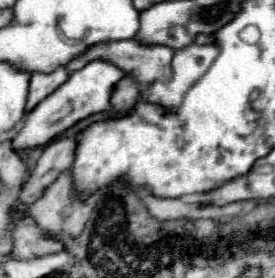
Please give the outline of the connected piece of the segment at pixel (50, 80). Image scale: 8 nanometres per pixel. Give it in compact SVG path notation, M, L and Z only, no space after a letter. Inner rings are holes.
M58 67L54 73L34 73L30 77L30 91L28 91L28 103L26 111L32 111L44 97L54 93L64 81L68 79L68 71L64 67Z

